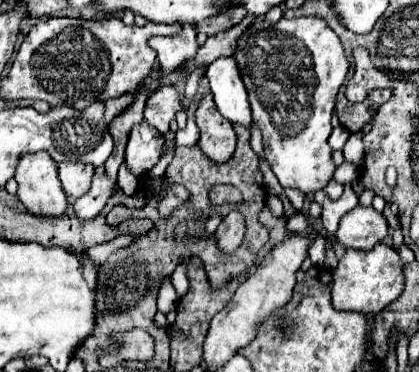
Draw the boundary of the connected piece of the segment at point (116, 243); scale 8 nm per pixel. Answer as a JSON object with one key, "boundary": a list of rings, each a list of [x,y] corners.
{"boundary":[[[132,233],[118,235],[116,239],[112,239],[112,241],[108,241],[108,243],[90,247],[90,249],[86,251],[86,255],[88,255],[90,259],[94,259],[96,263],[104,263],[112,253],[116,253],[116,251],[122,249],[122,247],[128,247],[128,243],[132,243],[132,239],[136,239],[136,235],[132,235]]]}

